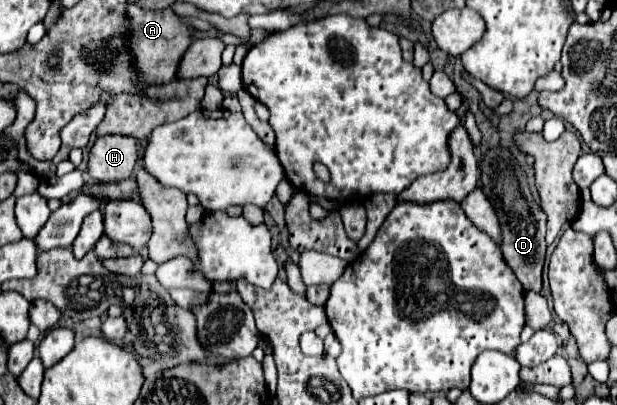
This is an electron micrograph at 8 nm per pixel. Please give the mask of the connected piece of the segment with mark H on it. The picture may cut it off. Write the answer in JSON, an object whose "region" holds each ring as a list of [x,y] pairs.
{"region":[[[102,136],[88,154],[88,176],[94,182],[120,182],[138,166],[140,152],[130,136]]]}

